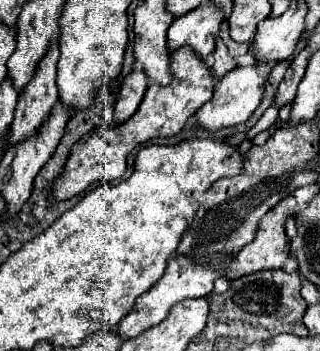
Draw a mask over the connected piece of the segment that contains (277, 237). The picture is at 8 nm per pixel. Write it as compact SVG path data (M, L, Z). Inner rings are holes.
M288 195L288 199L282 199L272 211L268 211L268 215L262 217L260 221L260 227L256 231L256 237L252 243L248 243L246 247L242 247L238 253L236 253L236 259L232 261L230 265L230 271L228 271L228 279L236 279L236 277L242 277L242 275L250 275L250 273L256 273L256 271L264 271L264 269L280 269L286 259L288 259L288 235L286 235L286 219L294 217L296 213L296 199L294 195Z

